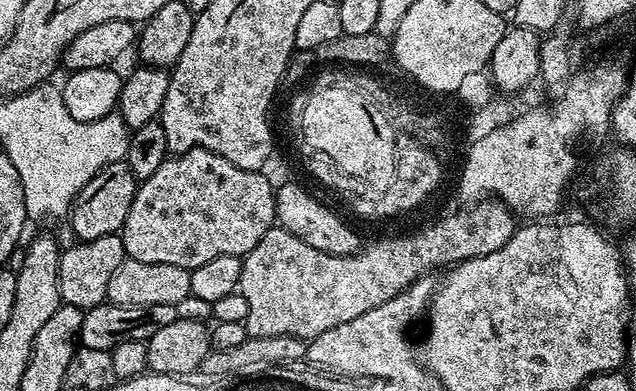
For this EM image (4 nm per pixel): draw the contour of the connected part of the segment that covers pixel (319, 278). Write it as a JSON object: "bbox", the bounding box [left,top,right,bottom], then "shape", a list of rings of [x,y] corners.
{"bbox":[238,197,518,341],"shape":[[[489,197],[476,202],[472,206],[463,209],[453,210],[447,213],[442,221],[433,218],[425,225],[421,231],[416,231],[413,235],[400,235],[397,239],[380,239],[377,243],[361,246],[360,250],[354,255],[331,255],[330,253],[322,253],[322,249],[314,249],[314,245],[306,245],[306,241],[302,241],[298,237],[294,237],[294,233],[290,233],[284,227],[274,225],[262,237],[262,241],[258,241],[258,245],[254,245],[254,249],[250,249],[248,255],[243,256],[240,265],[240,281],[238,290],[242,297],[246,297],[246,305],[250,305],[250,313],[244,318],[244,328],[248,330],[251,337],[282,337],[283,335],[293,335],[305,341],[311,341],[314,337],[318,337],[318,333],[326,333],[326,329],[334,329],[334,325],[343,325],[345,321],[354,321],[354,317],[362,317],[362,313],[370,313],[370,309],[378,309],[378,305],[386,305],[386,301],[390,301],[394,297],[398,297],[398,293],[402,293],[414,281],[425,278],[435,267],[447,268],[449,265],[460,263],[464,259],[473,259],[474,257],[482,257],[494,253],[494,249],[502,249],[502,245],[506,245],[506,241],[510,241],[510,237],[518,228],[518,219],[511,207],[507,203],[495,198]]]}

